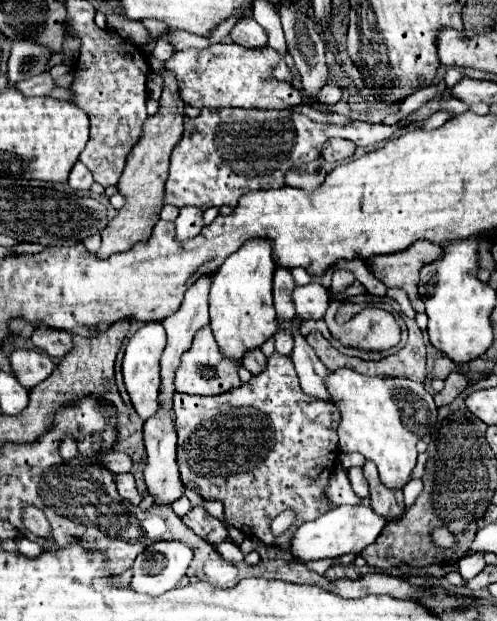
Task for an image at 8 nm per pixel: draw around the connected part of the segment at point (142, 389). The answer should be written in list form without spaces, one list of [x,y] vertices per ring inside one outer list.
[[[146,322],[140,326],[140,330],[128,340],[126,352],[124,352],[124,384],[128,390],[128,396],[132,400],[132,406],[136,414],[142,420],[148,420],[158,410],[158,390],[160,390],[160,356],[166,346],[166,332],[160,322]]]

